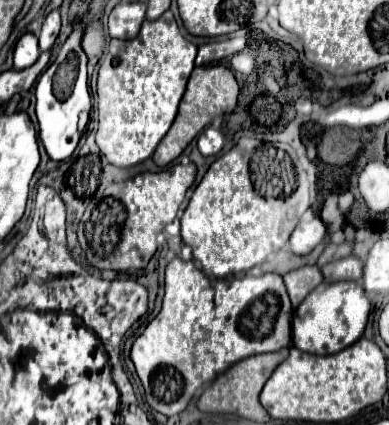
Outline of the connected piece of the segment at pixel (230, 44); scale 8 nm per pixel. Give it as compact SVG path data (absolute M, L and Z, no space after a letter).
M233 37L233 39L227 39L227 41L219 41L219 43L207 43L207 45L199 47L195 63L197 65L205 65L205 63L221 61L225 57L231 57L231 55L243 51L243 49L245 49L245 39L239 39L239 37Z

